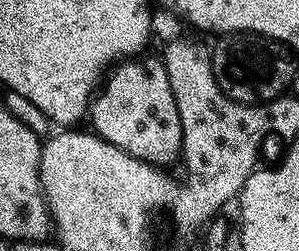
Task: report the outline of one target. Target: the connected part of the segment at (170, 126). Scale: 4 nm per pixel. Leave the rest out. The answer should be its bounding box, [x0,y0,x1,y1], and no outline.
[87,56,183,167]

